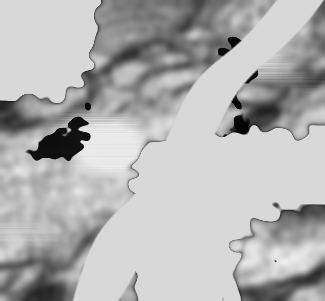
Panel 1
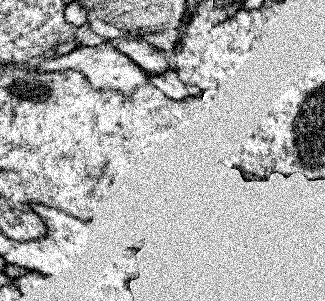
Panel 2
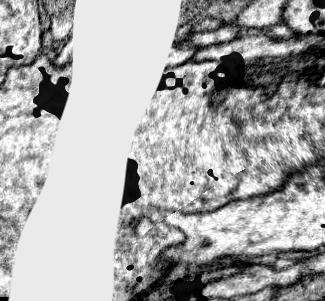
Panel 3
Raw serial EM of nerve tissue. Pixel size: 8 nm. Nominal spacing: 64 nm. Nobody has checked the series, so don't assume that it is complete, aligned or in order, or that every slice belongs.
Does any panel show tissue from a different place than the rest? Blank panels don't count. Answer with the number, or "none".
none

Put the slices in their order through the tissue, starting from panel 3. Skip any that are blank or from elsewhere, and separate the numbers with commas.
3, 1, 2

